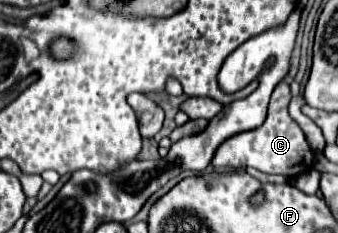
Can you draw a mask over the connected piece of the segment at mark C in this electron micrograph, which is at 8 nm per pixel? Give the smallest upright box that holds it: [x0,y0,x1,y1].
[212,81,314,177]

